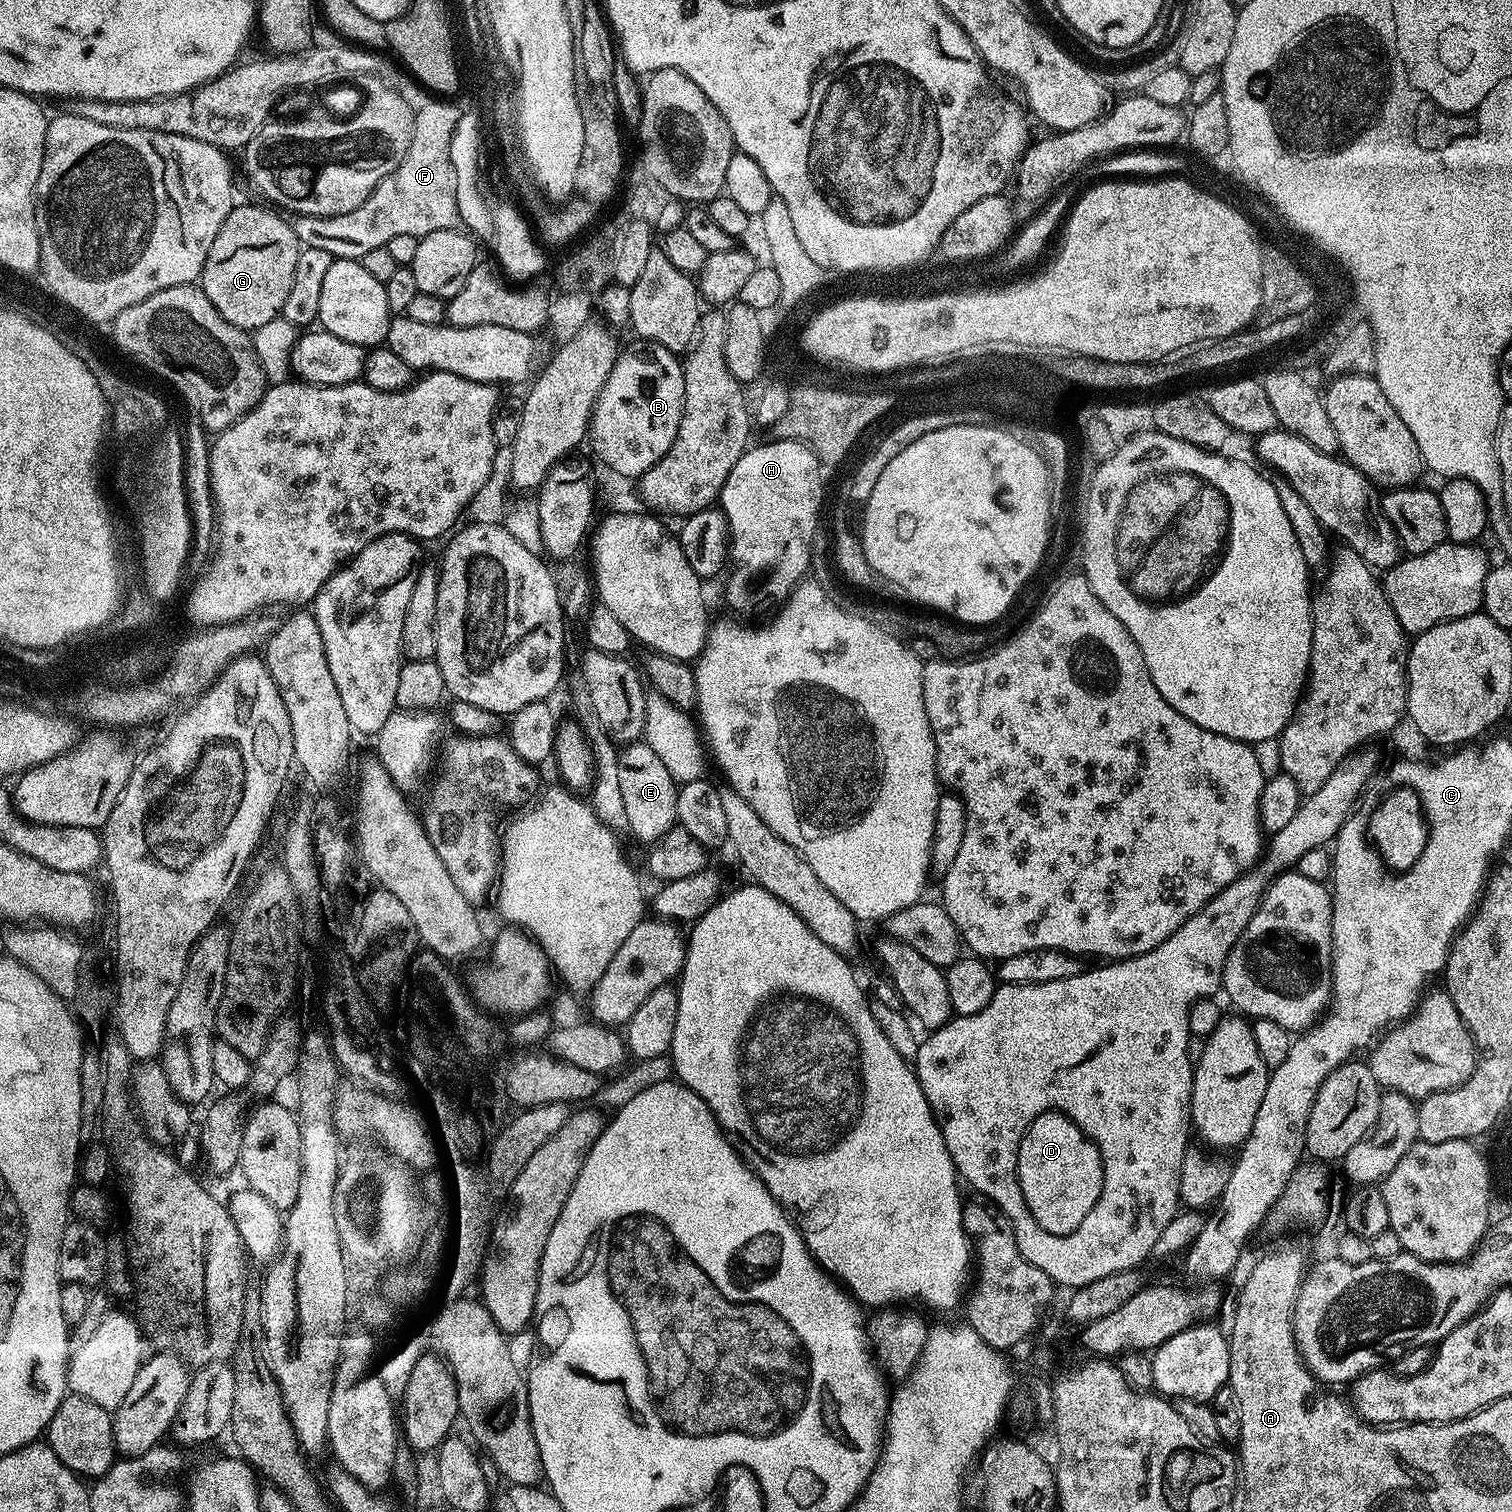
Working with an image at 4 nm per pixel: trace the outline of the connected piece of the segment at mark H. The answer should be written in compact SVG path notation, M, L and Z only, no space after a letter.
M776 438L772 442L773 444L760 444L757 448L756 445L749 447L748 451L742 454L742 458L738 458L738 462L734 462L734 470L730 470L718 497L718 508L726 525L726 556L730 561L726 568L728 577L724 580L724 600L728 603L729 610L736 616L760 616L763 612L771 613L773 610L779 609L795 591L800 581L809 575L808 568L810 569L812 564L812 543L809 541L813 526L811 515L814 505L819 499L819 485L816 480L816 463L814 462L816 455L807 444L798 440Z

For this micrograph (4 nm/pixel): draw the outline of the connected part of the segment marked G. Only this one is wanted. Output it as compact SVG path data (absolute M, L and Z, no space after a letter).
M256 204L233 207L226 222L222 222L222 230L218 230L218 238L214 238L214 246L210 246L210 254L206 254L206 262L198 281L206 298L214 302L214 310L218 310L226 322L249 334L280 316L282 306L286 306L286 298L290 295L290 285L294 283L294 265L298 263L302 247L291 223L287 219L284 221L285 217L279 211L263 207L259 208Z

